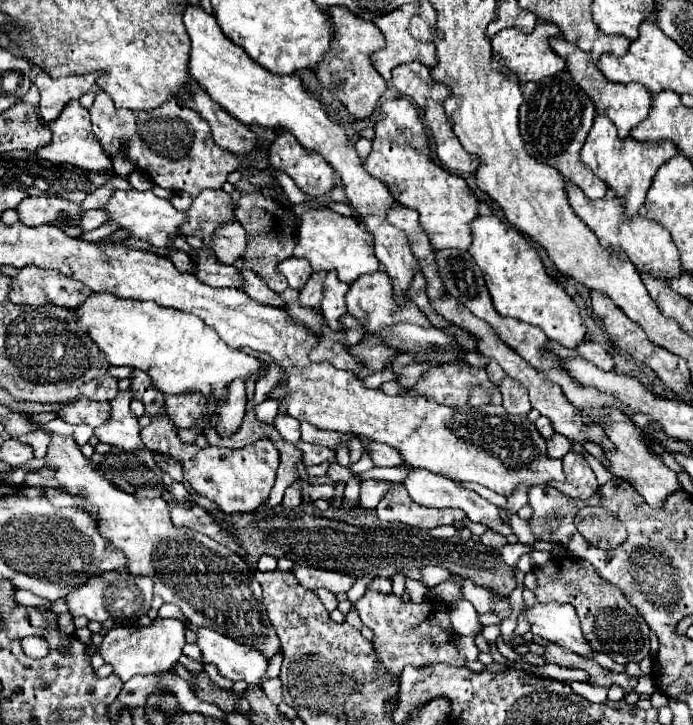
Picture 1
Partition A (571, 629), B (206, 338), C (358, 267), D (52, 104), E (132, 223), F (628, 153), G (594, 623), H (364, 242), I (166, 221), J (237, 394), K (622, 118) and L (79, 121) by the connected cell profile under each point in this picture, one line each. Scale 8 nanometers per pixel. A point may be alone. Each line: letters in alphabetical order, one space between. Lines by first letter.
A
B
C H
D
E I
F
G
J
K
L

